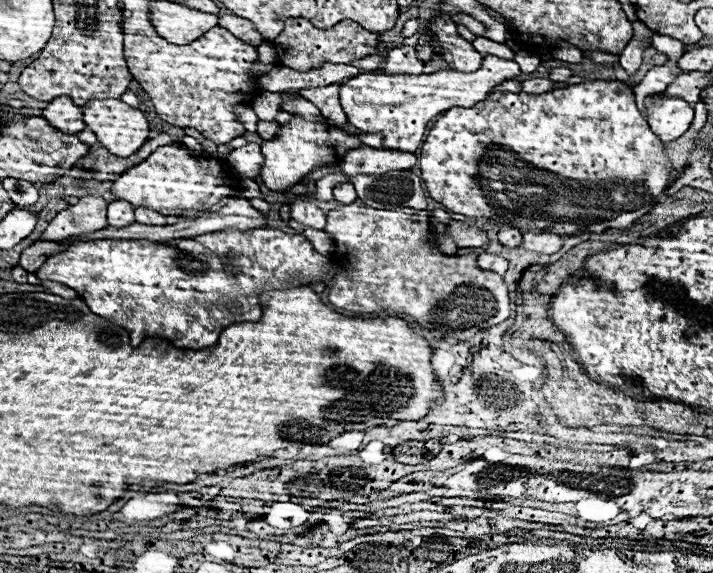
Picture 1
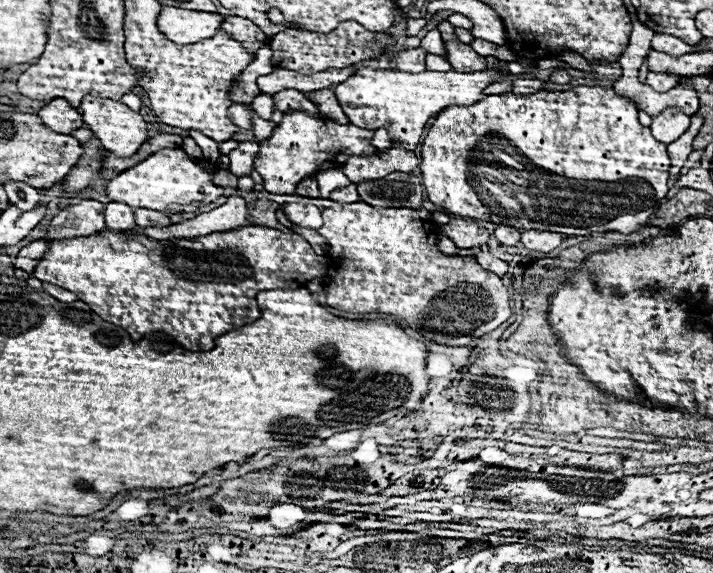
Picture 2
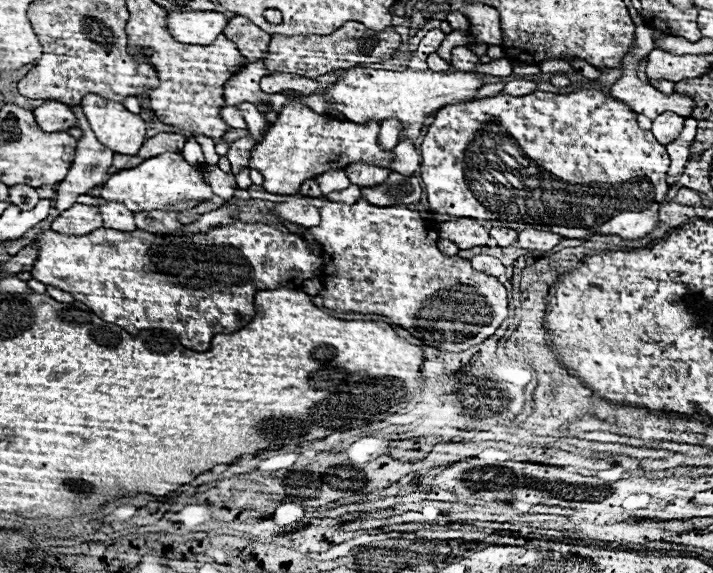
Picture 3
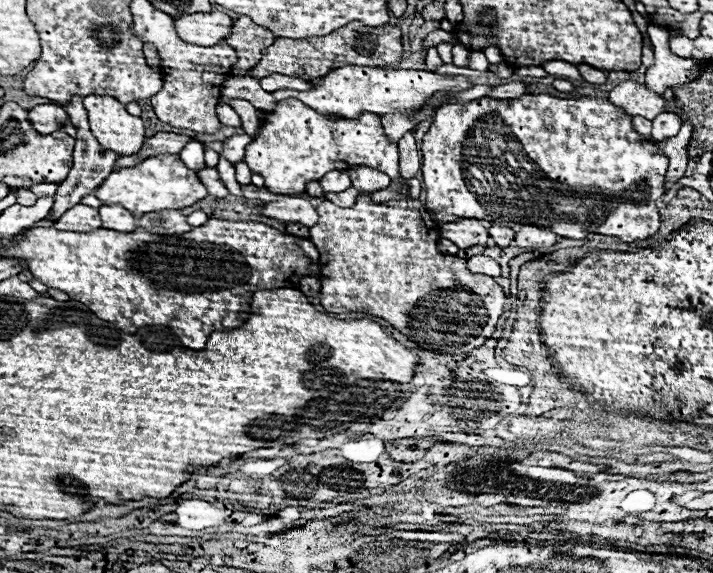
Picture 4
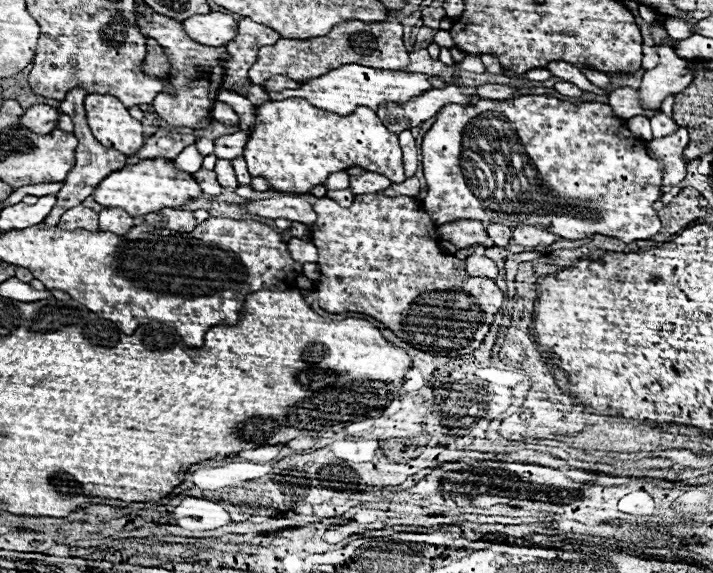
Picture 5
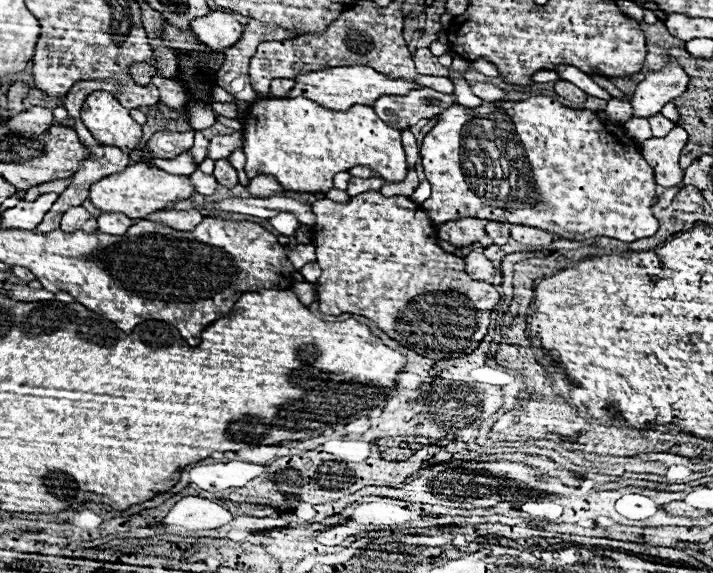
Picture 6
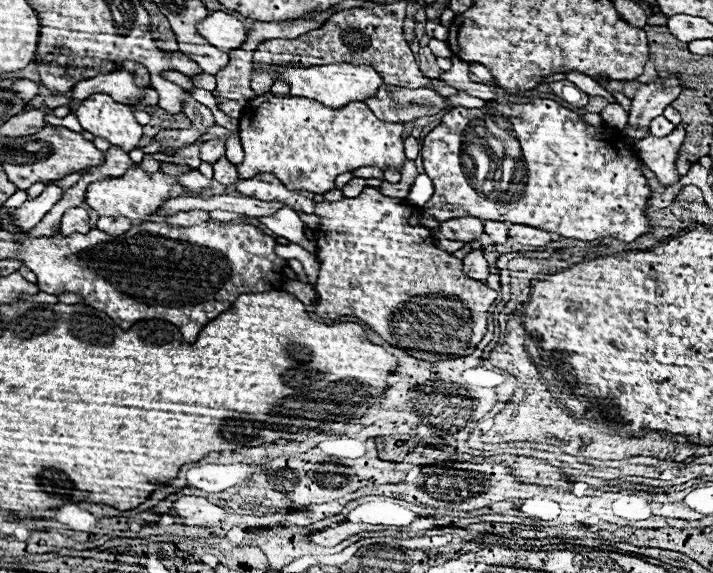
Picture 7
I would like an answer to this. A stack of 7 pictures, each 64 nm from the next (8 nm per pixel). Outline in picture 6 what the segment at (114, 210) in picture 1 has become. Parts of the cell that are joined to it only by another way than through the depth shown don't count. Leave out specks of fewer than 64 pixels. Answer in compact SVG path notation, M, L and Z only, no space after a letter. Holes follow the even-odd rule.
M100 214L98 216L98 230L114 236L122 236L132 226L132 220L124 214Z

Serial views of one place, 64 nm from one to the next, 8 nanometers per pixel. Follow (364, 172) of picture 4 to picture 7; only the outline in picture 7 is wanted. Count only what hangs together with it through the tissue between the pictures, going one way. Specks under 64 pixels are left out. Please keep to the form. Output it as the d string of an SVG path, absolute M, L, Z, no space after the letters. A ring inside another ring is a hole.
M352 178L346 186L344 186L344 196L348 196L348 198L356 198L356 194L360 194L360 190L364 190L366 186L380 186L382 184L382 180L378 180L378 178Z

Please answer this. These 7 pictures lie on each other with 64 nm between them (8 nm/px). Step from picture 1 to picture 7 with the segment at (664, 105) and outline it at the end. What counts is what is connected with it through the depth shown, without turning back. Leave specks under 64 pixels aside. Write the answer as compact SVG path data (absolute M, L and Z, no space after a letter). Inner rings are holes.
M656 116L650 124L650 134L652 136L668 136L674 130L674 124L668 122L664 116Z

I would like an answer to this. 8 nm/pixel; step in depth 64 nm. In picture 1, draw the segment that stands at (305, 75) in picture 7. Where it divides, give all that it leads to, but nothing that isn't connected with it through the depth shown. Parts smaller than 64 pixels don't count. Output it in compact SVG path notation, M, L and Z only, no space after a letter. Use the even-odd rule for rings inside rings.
M486 56L482 68L476 72L434 72L422 76L386 76L364 72L350 78L340 88L340 104L348 116L348 122L362 132L382 134L384 150L416 152L422 142L426 124L432 116L452 108L470 108L486 98L498 84L520 76L520 68L514 60L504 60L498 56Z

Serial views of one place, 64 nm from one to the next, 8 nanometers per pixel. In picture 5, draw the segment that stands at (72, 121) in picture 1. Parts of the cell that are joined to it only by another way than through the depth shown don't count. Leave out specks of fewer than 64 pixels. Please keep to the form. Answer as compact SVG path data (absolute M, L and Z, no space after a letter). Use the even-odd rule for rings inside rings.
M36 104L24 112L20 122L32 128L36 134L48 134L52 128L58 126L58 108L48 104Z

